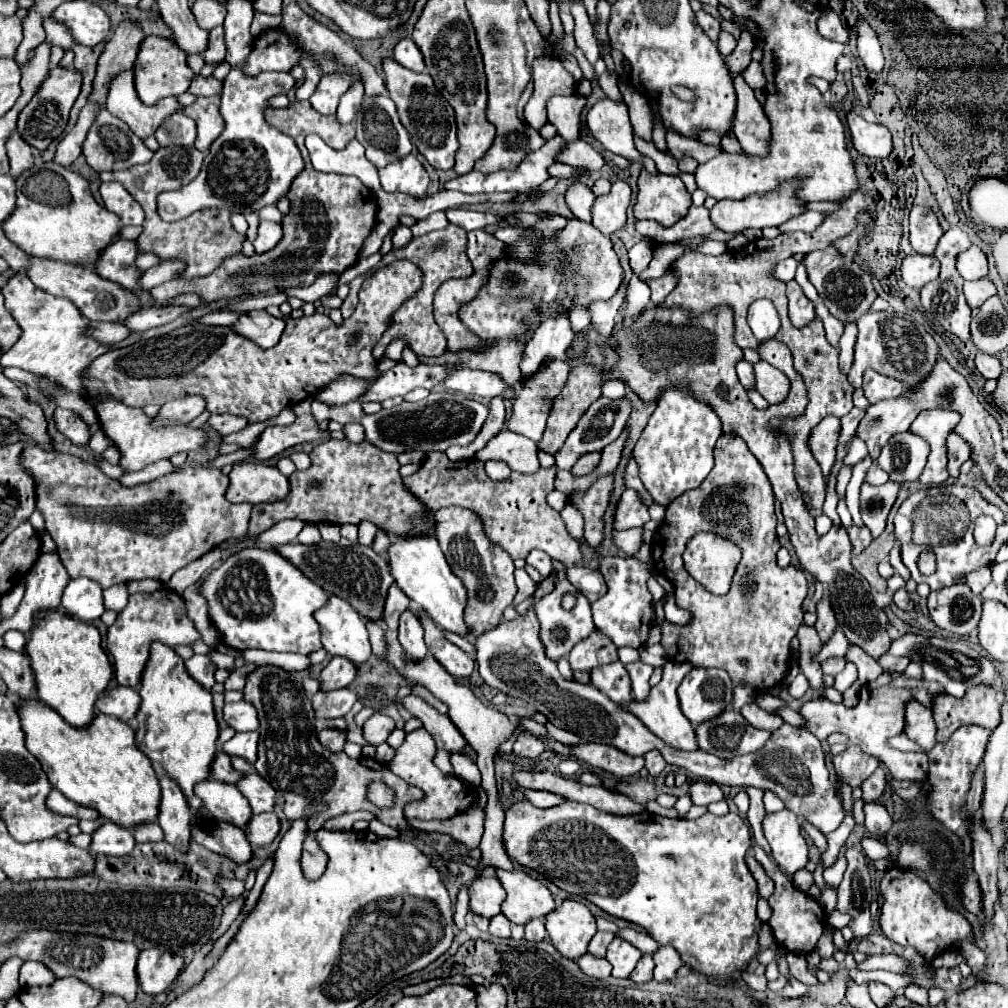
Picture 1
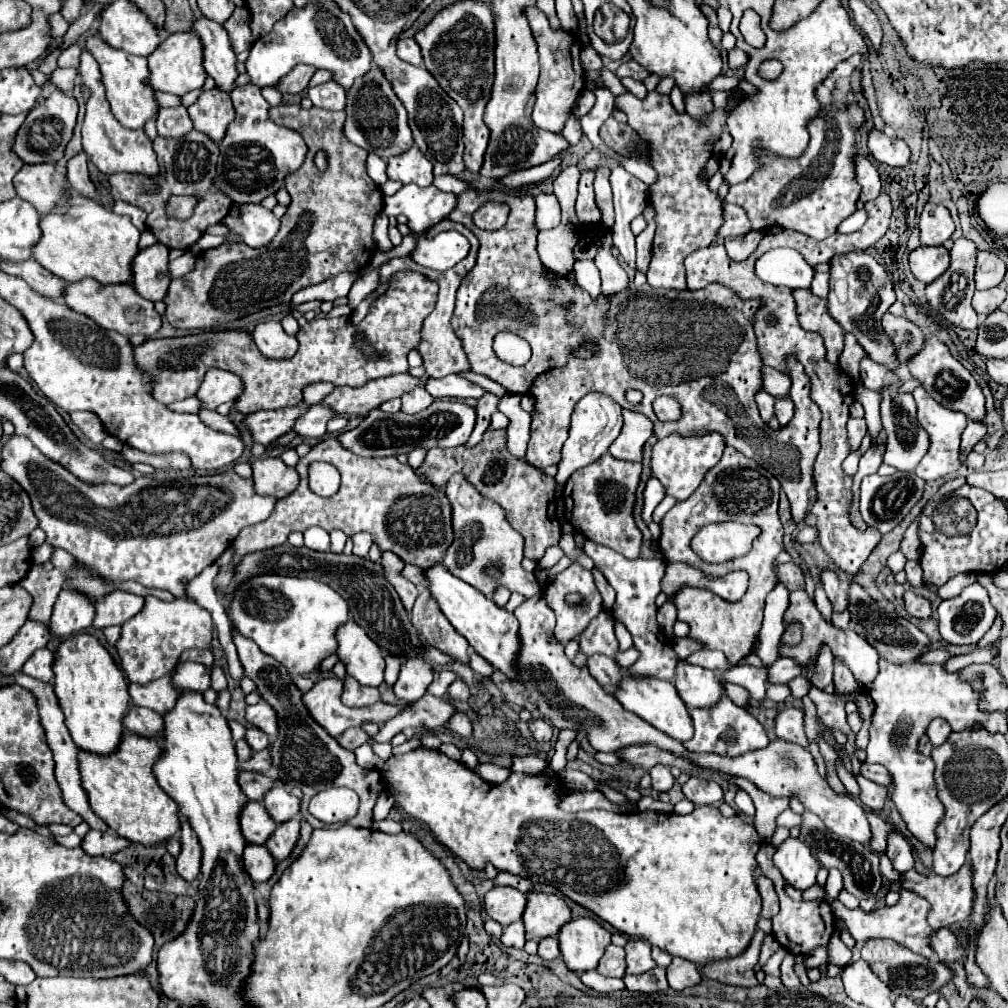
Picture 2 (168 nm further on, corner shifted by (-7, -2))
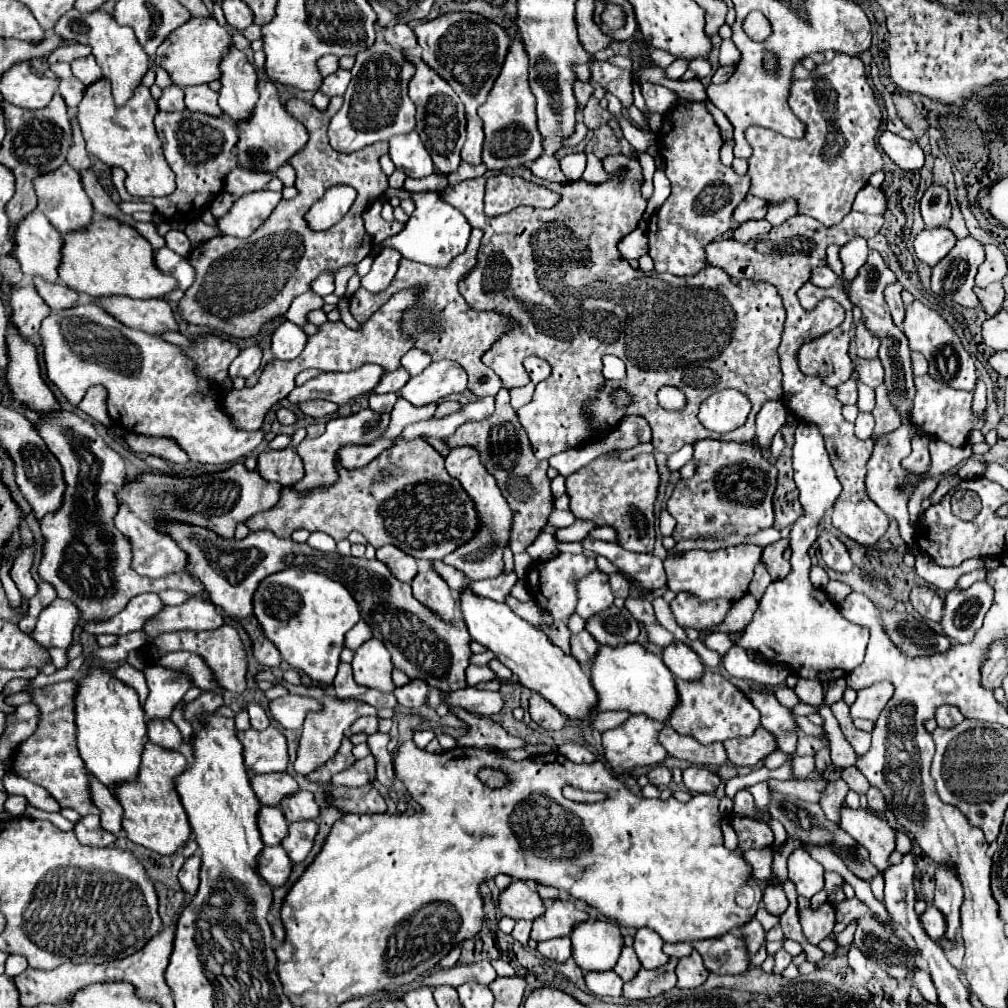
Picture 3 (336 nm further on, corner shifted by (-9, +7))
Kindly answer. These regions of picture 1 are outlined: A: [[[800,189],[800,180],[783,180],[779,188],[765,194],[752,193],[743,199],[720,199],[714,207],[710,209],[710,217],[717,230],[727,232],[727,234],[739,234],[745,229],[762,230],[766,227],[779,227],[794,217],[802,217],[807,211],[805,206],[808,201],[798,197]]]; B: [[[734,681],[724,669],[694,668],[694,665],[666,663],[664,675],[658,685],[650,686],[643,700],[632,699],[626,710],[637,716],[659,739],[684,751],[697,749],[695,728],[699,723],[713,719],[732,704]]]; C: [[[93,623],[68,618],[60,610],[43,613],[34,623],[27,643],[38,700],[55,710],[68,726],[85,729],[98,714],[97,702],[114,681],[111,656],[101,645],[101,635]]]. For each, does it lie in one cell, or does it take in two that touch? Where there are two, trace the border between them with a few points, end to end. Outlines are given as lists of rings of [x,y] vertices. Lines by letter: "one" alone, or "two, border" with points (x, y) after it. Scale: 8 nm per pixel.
A: one
B: two, border (694, 668), (680, 681), (676, 688), (680, 708), (694, 725)
C: one

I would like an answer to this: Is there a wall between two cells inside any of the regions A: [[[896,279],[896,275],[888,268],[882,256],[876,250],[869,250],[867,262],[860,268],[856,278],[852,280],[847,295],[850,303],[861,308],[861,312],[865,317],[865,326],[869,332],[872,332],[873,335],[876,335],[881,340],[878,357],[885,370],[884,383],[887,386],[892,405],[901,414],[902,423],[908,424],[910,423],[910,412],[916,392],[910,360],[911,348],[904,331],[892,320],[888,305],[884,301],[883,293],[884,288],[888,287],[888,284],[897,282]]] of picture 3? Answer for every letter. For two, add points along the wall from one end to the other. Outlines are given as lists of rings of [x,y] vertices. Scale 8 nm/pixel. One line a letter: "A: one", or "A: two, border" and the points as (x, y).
A: one

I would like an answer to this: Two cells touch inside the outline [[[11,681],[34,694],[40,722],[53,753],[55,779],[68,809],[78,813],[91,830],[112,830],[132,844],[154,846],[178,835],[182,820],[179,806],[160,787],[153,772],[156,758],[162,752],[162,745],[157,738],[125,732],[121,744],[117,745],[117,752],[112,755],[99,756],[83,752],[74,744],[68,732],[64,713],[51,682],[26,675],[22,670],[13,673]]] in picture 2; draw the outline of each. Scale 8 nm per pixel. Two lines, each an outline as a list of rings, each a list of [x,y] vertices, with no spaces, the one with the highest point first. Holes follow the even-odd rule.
[[[22,670],[13,673],[11,681],[18,683],[18,685],[21,685],[24,689],[27,689],[34,694],[34,698],[37,701],[40,722],[44,728],[47,743],[53,753],[53,760],[55,762],[55,779],[58,783],[58,787],[61,789],[62,798],[63,801],[65,801],[66,807],[78,813],[78,815],[82,817],[82,820],[88,823],[91,830],[97,830],[99,832],[109,830],[108,825],[104,822],[104,820],[98,817],[98,814],[94,813],[94,810],[91,809],[90,802],[88,802],[87,793],[85,793],[85,789],[82,788],[77,760],[79,747],[74,744],[70,732],[68,732],[65,725],[64,713],[60,704],[58,704],[58,698],[56,698],[56,695],[54,694],[52,683],[26,675],[26,673]]]
[[[125,732],[121,744],[117,745],[117,752],[112,755],[99,756],[83,752],[83,749],[79,749],[77,754],[82,788],[87,793],[91,809],[104,820],[109,830],[132,844],[163,844],[178,835],[180,830],[182,817],[179,806],[160,787],[153,772],[153,765],[160,752],[162,745],[157,738]]]

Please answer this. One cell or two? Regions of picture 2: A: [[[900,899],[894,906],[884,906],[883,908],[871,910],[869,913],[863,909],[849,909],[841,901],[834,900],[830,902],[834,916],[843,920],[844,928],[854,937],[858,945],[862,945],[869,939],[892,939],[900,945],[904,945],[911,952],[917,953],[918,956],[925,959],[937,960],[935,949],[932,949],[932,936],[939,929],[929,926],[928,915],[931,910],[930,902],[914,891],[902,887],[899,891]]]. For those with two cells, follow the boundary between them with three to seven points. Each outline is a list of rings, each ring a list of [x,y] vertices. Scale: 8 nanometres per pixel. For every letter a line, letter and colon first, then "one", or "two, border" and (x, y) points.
A: one

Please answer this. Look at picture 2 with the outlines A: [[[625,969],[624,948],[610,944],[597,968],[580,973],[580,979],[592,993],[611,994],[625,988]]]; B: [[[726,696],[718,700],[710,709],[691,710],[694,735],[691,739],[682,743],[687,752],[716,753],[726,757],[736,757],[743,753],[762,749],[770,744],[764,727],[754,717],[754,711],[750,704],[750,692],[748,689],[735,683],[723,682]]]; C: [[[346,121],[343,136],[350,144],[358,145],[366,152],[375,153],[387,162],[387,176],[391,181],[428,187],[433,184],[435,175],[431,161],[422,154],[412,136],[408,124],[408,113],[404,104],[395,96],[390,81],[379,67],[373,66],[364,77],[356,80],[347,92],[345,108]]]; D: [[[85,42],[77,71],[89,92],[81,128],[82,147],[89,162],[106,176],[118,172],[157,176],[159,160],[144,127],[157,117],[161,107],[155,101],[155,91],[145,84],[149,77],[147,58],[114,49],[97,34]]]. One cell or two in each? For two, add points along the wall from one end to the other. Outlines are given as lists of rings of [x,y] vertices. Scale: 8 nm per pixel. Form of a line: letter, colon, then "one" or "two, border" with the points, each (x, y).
A: two, border (595, 970), (605, 976), (622, 978)
B: two, border (726, 696), (737, 706), (750, 709)
C: two, border (414, 146), (410, 146), (401, 153), (394, 155), (387, 162)
D: two, border (85, 46), (99, 68), (112, 115), (123, 126), (143, 129)

